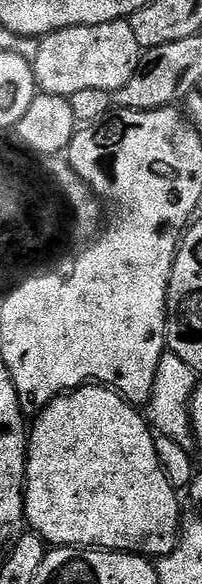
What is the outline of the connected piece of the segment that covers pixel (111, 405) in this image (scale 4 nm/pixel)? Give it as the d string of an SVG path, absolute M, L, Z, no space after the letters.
M85 384L72 392L57 396L47 407L36 413L37 421L32 421L29 429L29 453L27 454L27 478L25 479L25 523L36 532L46 545L66 548L95 548L110 552L136 552L146 558L160 558L172 552L179 540L179 525L182 523L181 504L177 501L178 489L167 482L163 466L159 466L159 454L155 450L155 432L148 419L141 416L136 407L125 401L112 388L104 384Z

